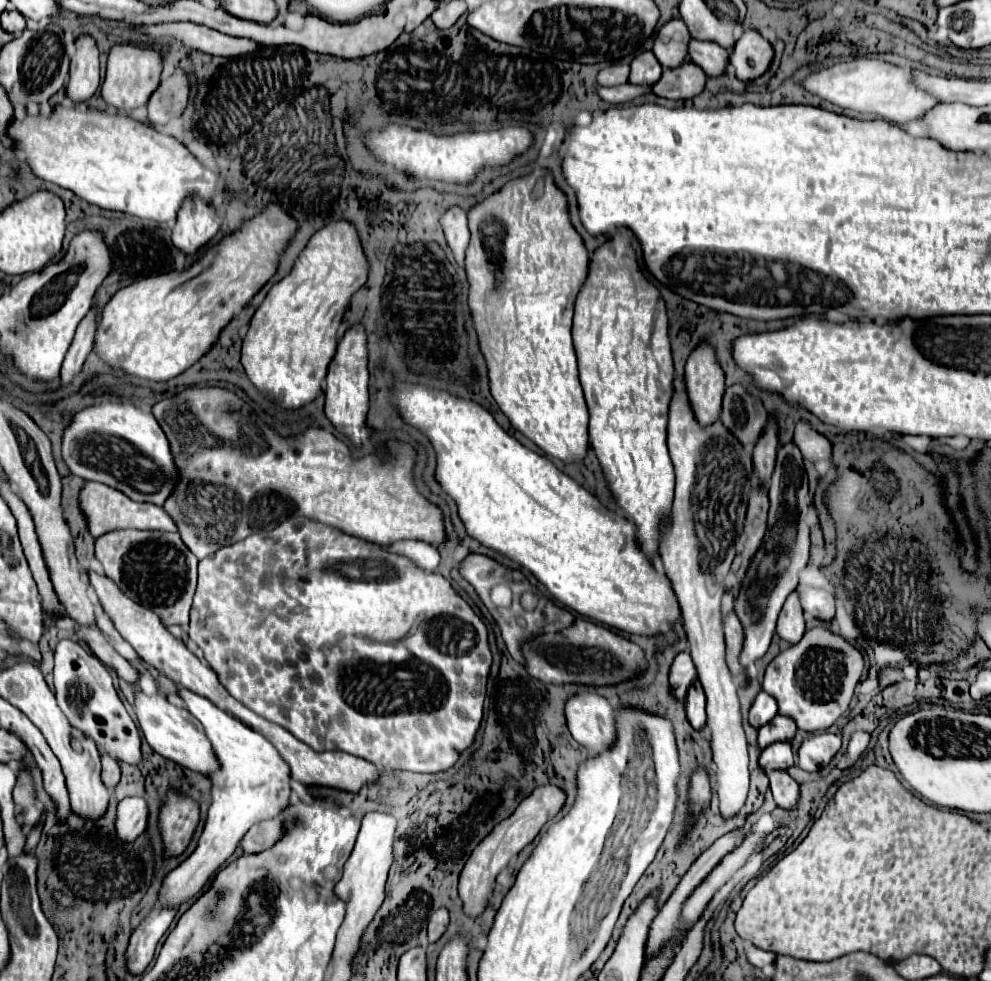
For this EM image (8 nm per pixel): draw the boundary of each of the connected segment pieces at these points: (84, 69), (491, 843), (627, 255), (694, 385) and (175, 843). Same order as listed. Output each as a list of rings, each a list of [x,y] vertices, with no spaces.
[[[79,37],[75,45],[77,53],[71,59],[67,97],[75,105],[83,105],[99,87],[99,51],[91,37]]]
[[[553,785],[537,787],[527,799],[523,799],[517,805],[517,809],[515,809],[515,813],[511,817],[503,819],[475,847],[475,851],[471,853],[469,861],[465,863],[465,867],[461,871],[461,879],[459,879],[459,897],[463,901],[463,909],[465,909],[467,915],[471,915],[471,917],[481,915],[481,911],[487,905],[489,893],[493,889],[493,883],[495,883],[495,877],[499,875],[499,871],[507,867],[507,863],[519,853],[519,849],[523,849],[525,845],[529,845],[535,839],[535,835],[539,833],[539,829],[561,809],[563,803],[565,803],[565,793],[559,787],[553,787]]]
[[[617,233],[609,243],[603,243],[589,263],[589,279],[577,295],[572,339],[579,359],[579,379],[589,407],[589,443],[603,469],[605,483],[637,531],[635,541],[649,563],[655,563],[663,529],[671,525],[671,503],[675,487],[675,471],[667,453],[667,417],[673,399],[673,359],[667,337],[665,301],[659,291],[643,277],[635,261],[635,251],[629,239]]]
[[[701,343],[687,359],[685,389],[691,411],[701,427],[713,425],[721,415],[721,399],[725,393],[723,371],[715,361],[709,345]]]
[[[171,795],[161,809],[161,833],[167,855],[179,855],[185,851],[195,827],[199,823],[199,805],[193,799]]]

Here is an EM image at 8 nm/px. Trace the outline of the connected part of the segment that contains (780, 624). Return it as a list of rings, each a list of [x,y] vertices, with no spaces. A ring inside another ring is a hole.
[[[791,593],[781,609],[781,615],[779,615],[779,621],[777,621],[777,635],[795,645],[801,641],[805,633],[805,621],[803,621],[803,609],[799,607],[799,599],[795,593]]]

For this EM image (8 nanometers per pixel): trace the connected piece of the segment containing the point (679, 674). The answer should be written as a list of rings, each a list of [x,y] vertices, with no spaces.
[[[687,651],[679,653],[671,665],[671,671],[669,671],[669,683],[671,683],[671,689],[673,689],[673,695],[677,699],[685,697],[687,689],[691,687],[691,683],[697,679],[697,669],[695,669],[695,663],[691,659],[691,655]]]

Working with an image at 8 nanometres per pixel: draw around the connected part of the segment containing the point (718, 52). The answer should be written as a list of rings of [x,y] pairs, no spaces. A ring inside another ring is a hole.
[[[691,39],[687,51],[689,51],[689,59],[695,65],[699,65],[707,75],[717,77],[717,75],[725,73],[725,65],[727,65],[729,53],[721,45],[713,43],[713,41]]]

